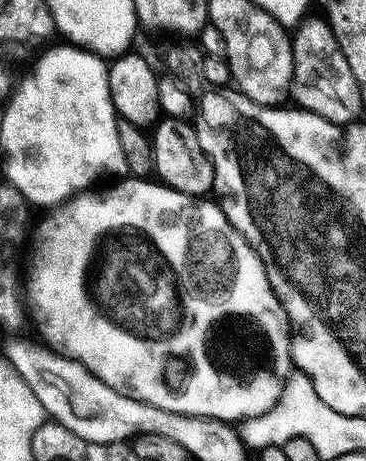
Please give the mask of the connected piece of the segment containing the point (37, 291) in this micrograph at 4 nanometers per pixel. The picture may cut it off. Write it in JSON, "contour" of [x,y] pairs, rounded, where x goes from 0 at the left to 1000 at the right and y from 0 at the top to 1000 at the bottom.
{"contour":[[[344,384],[314,406],[301,406],[292,414],[268,414],[270,410],[246,410],[232,419],[202,425],[199,432],[183,432],[178,440],[145,451],[134,460],[137,466],[115,486],[101,486],[98,510],[104,501],[104,521],[93,527],[93,573],[82,579],[82,640],[77,631],[77,657],[93,664],[93,679],[104,696],[107,709],[115,714],[123,746],[156,761],[161,770],[178,770],[186,779],[205,779],[219,792],[230,792],[284,833],[303,837],[331,850],[350,852],[361,863],[377,866],[383,872],[402,874],[410,881],[443,883],[448,889],[467,892],[475,898],[560,902],[566,909],[598,909],[615,913],[678,911],[699,905],[705,898],[719,898],[727,889],[743,887],[754,879],[760,863],[768,861],[773,833],[798,811],[803,796],[803,777],[792,764],[792,738],[798,733],[798,711],[792,692],[781,685],[781,672],[770,655],[754,644],[754,636],[743,627],[743,618],[732,610],[732,592],[721,584],[721,575],[710,566],[710,557],[678,531],[678,523],[661,508],[634,490],[623,479],[623,471],[607,458],[604,447],[593,438],[577,436],[571,430],[544,427],[536,423],[505,423],[481,410],[456,406],[440,395],[418,393],[421,397],[399,397],[388,384]]]}

